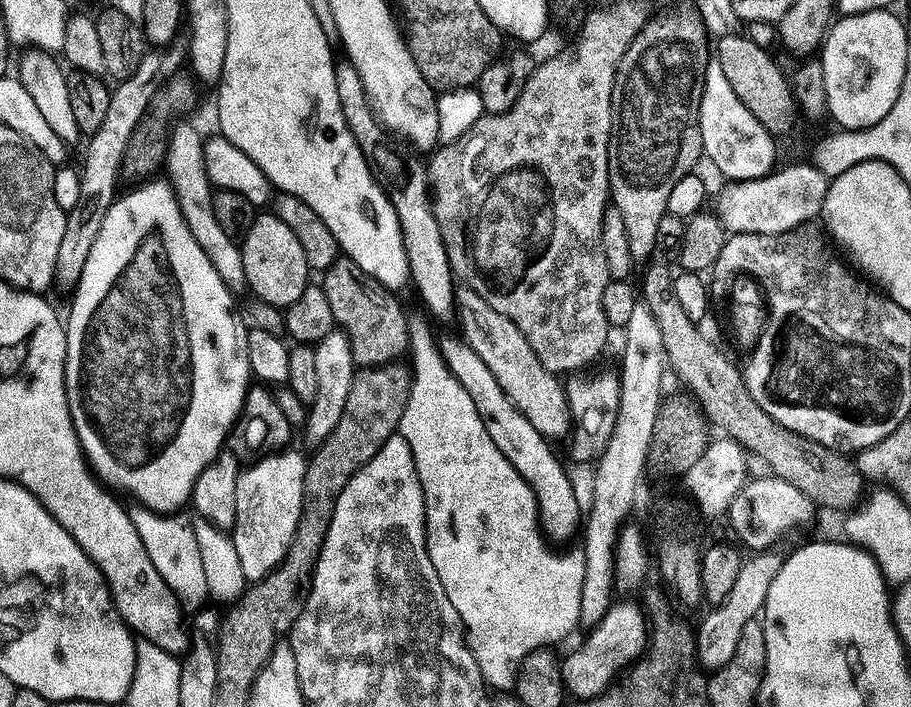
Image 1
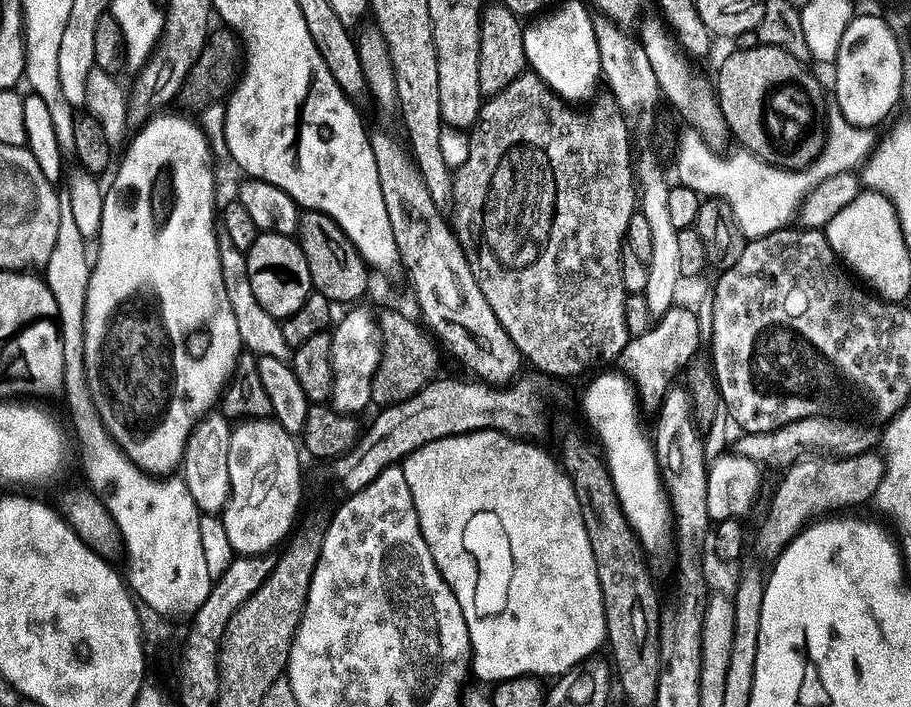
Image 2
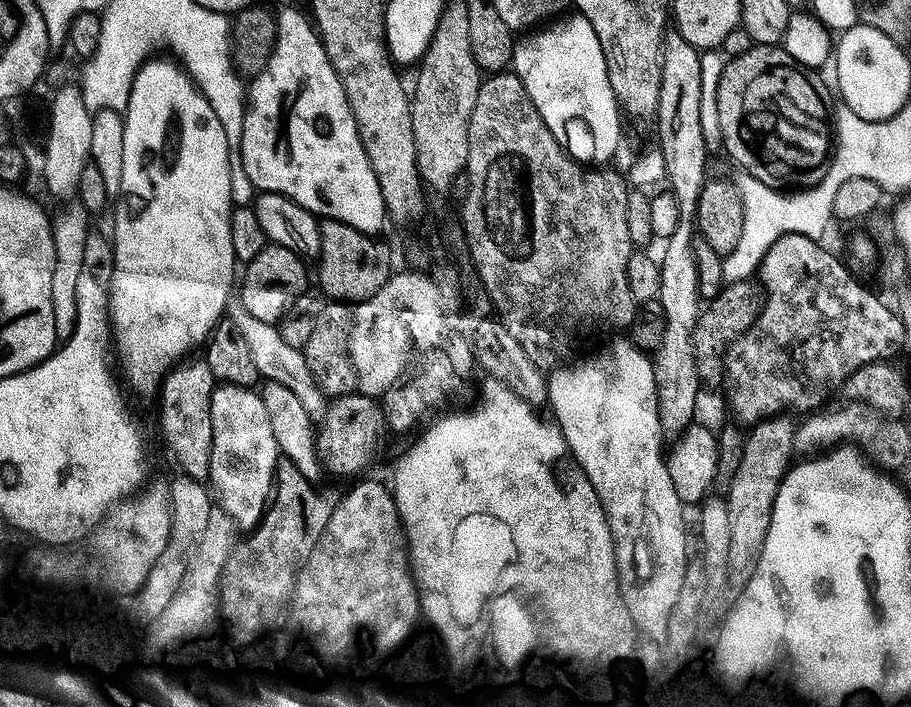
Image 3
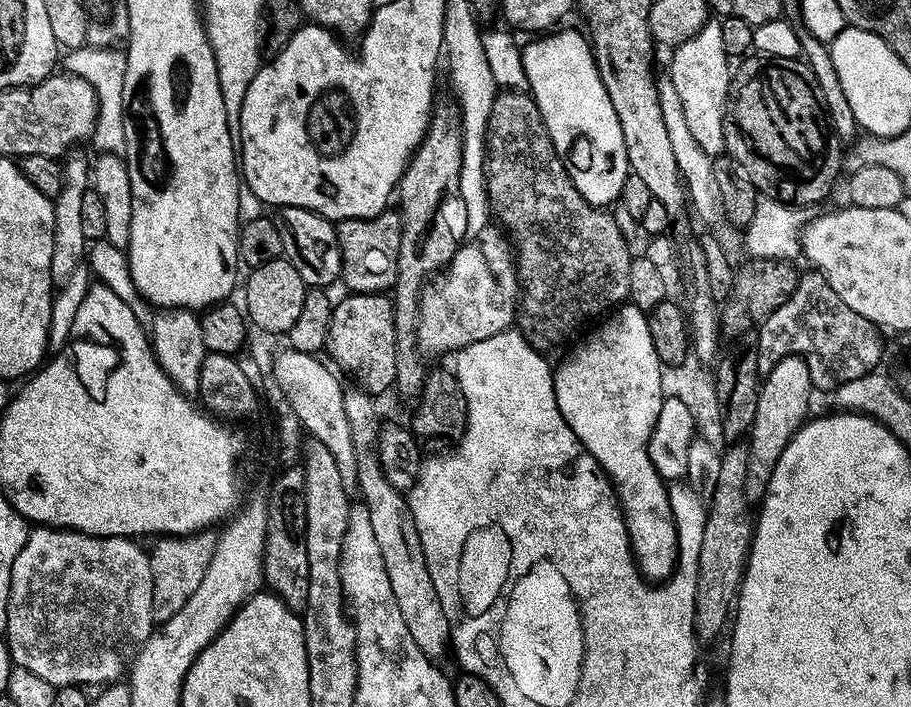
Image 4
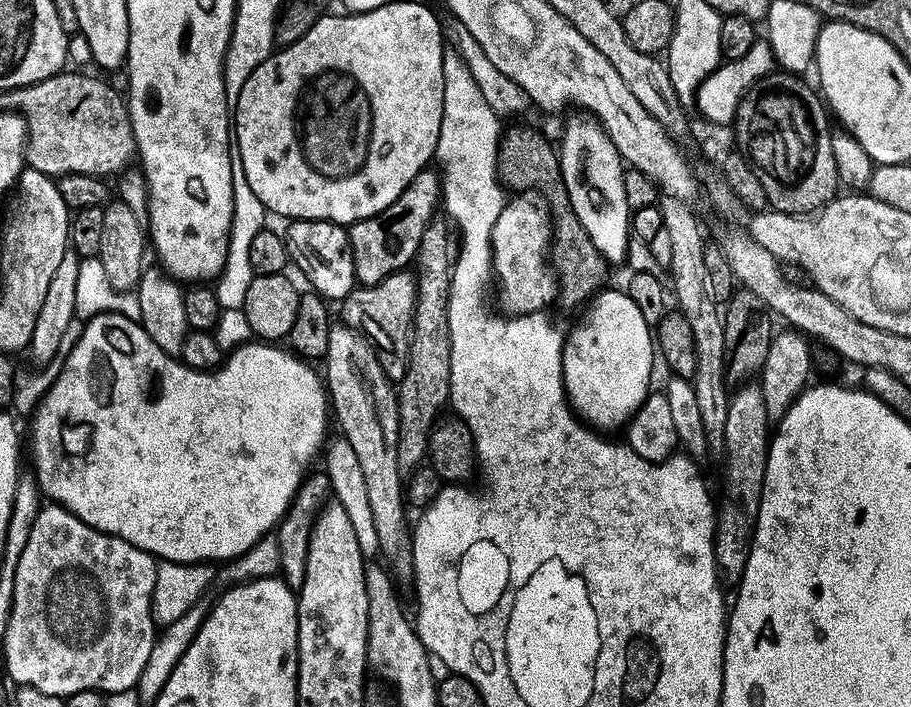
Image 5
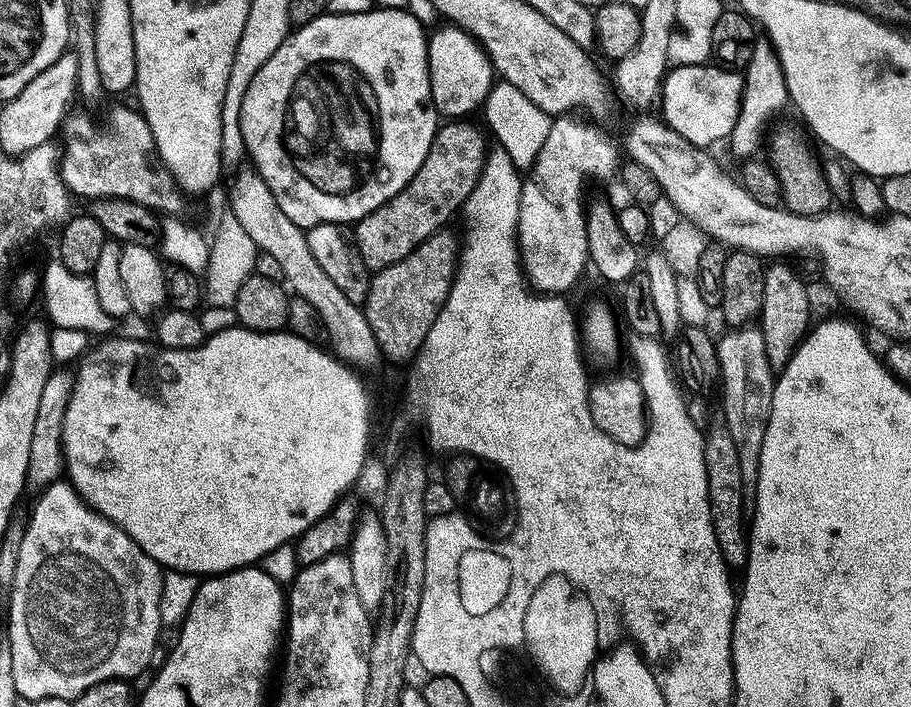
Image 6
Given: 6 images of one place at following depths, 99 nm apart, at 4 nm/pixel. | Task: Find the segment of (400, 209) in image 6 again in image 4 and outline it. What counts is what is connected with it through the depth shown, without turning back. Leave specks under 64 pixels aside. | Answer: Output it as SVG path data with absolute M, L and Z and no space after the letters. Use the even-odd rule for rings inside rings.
M389 210L372 220L341 220L336 224L342 250L342 284L357 296L388 294L396 287L398 262L402 254L404 221L396 210Z

